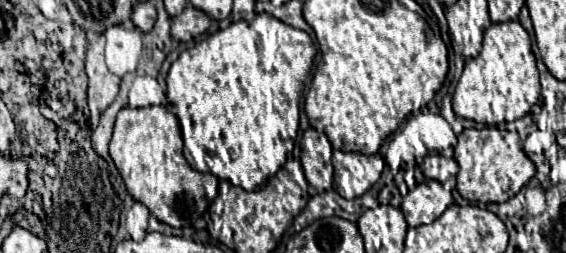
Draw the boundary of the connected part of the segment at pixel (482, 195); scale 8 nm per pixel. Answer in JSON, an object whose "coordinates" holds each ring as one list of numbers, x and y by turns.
{"coordinates":[[485,127,485,129,465,129,457,136,455,147,455,161,459,165,457,173,457,191,461,197,469,201,483,201,483,203,505,203,513,195,519,193,523,185,535,175,533,161,521,149,521,139,517,131,507,131,499,127]]}

